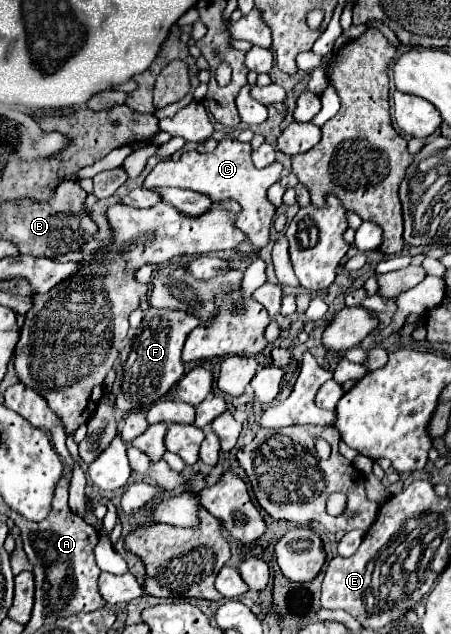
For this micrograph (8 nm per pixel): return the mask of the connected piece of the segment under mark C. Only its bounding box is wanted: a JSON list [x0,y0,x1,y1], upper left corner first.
[144,137,282,251]

